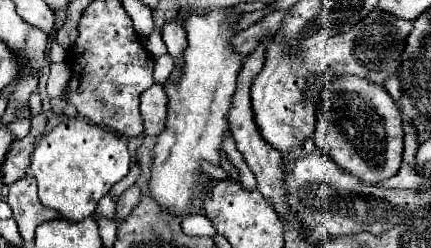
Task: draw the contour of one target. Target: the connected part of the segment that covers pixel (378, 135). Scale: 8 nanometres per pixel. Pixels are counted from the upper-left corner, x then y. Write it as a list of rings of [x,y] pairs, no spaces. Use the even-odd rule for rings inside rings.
[[[342,75],[328,81],[314,131],[316,147],[330,155],[346,173],[364,183],[378,185],[398,173],[402,163],[404,131],[400,109],[384,87],[358,75]]]

